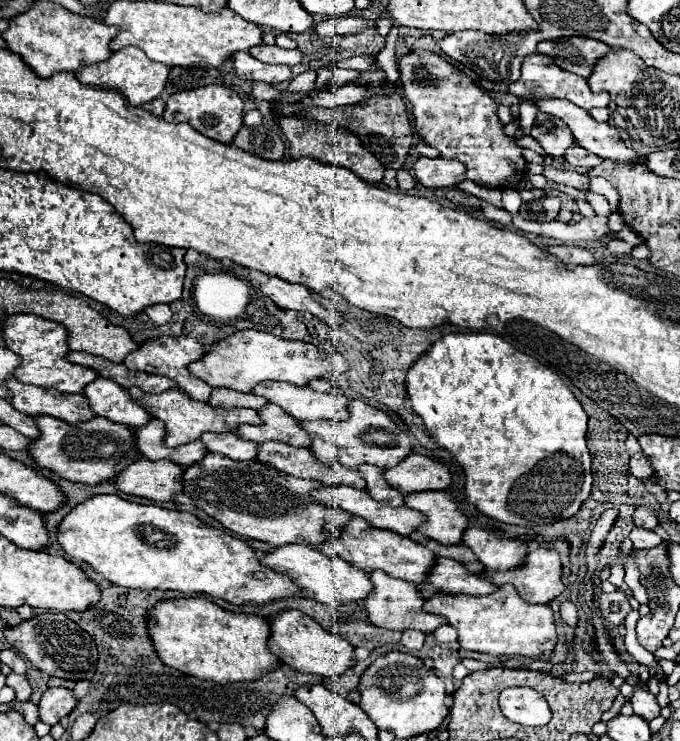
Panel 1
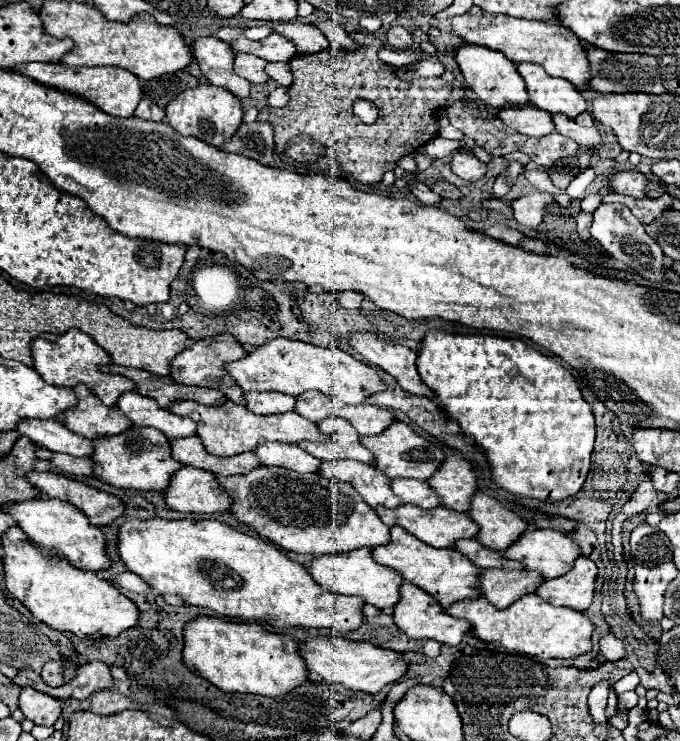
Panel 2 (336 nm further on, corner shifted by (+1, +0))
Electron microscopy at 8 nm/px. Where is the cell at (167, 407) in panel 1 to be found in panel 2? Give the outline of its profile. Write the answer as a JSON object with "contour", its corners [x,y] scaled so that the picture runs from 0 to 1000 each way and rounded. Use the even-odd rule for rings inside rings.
{"contour":[[[259,540],[250,545],[247,553],[262,561],[274,561],[274,564],[285,567],[291,575],[288,588],[297,594],[303,610],[315,613],[315,615],[344,615],[353,610],[374,607],[376,599],[397,596],[397,594],[424,596],[424,599],[435,599],[441,594],[456,594],[456,596],[482,594],[482,588],[474,586],[462,570],[450,567],[447,561],[438,561],[435,556],[379,561],[379,559],[368,556],[362,548],[341,545],[338,540],[332,540],[321,548],[297,548],[291,543],[279,543],[279,540]]]}

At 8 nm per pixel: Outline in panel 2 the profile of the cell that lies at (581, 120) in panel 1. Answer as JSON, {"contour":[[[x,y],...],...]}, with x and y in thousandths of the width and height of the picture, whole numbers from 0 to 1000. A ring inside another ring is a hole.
{"contour":[[[679,59],[679,65],[671,70],[671,84],[676,89],[676,97],[682,100],[682,108],[685,108],[688,119],[694,119],[700,124],[700,132],[715,138],[718,143],[744,146],[744,143],[782,140],[768,103],[762,100],[759,89],[741,73],[726,70],[721,65],[697,62],[697,59]]]}

